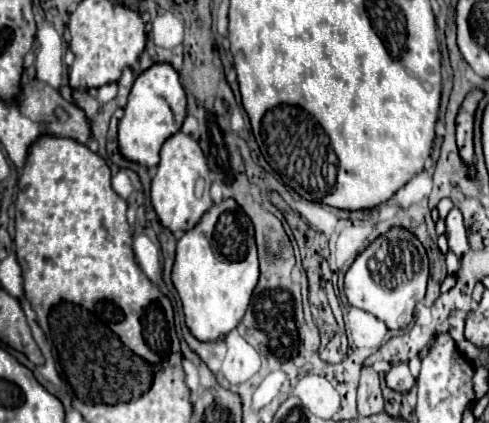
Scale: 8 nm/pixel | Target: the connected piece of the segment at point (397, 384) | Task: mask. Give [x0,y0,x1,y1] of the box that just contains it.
[386,362,414,392]

